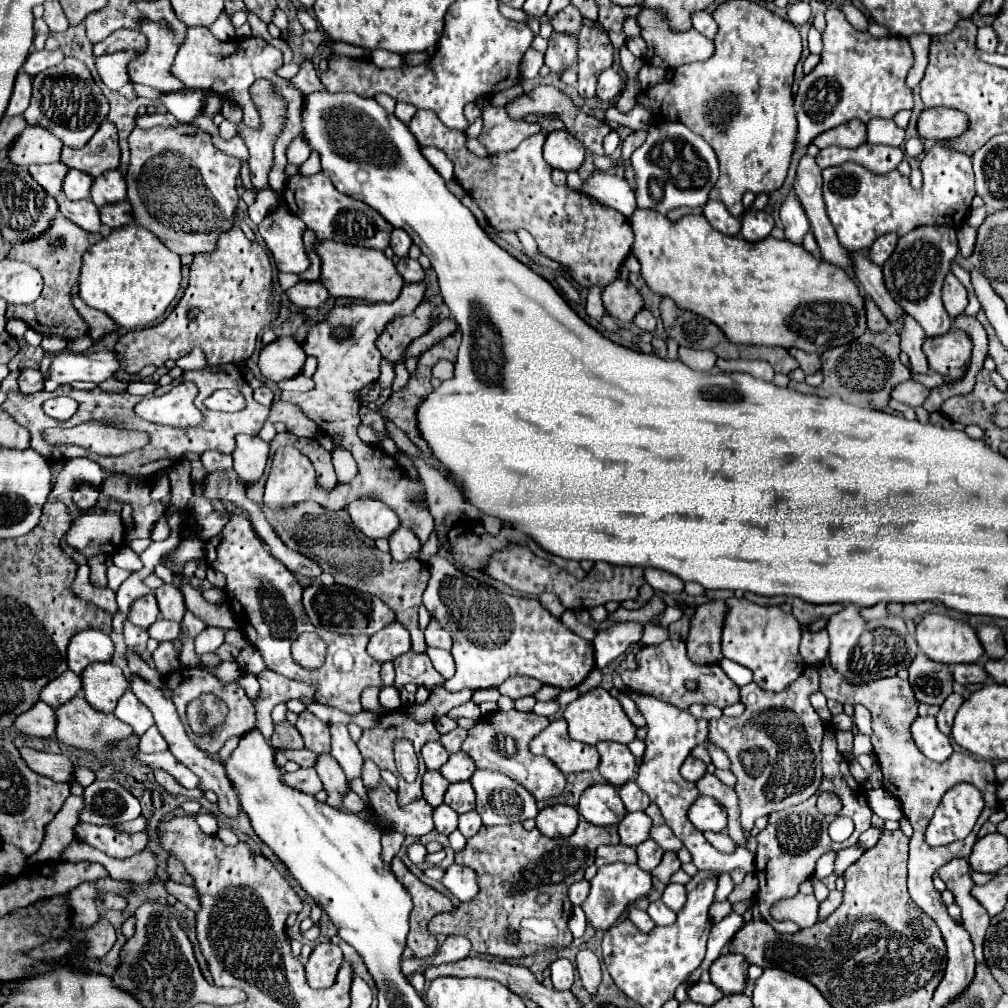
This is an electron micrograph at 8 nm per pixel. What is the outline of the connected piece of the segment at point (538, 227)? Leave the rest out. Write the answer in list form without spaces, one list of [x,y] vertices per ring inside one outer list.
[[[418,110],[408,128],[420,148],[436,146],[454,162],[454,178],[476,200],[494,232],[528,230],[540,254],[564,264],[582,288],[590,288],[592,284],[606,286],[616,280],[634,242],[628,218],[620,216],[620,212],[612,212],[612,208],[604,208],[604,204],[596,204],[596,200],[584,196],[584,192],[552,182],[552,166],[542,158],[544,132],[526,138],[512,152],[480,158],[466,148],[464,131],[446,128],[430,110]]]

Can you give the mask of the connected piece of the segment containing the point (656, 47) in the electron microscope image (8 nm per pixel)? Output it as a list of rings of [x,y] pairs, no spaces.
[[[644,10],[638,16],[638,24],[642,26],[642,38],[648,44],[648,52],[644,56],[646,64],[660,66],[660,68],[678,68],[678,66],[688,64],[688,62],[708,60],[714,52],[714,42],[708,40],[704,34],[696,32],[694,28],[690,28],[688,32],[672,32],[668,28],[668,24],[664,20],[660,20],[660,16],[654,14],[654,10]]]

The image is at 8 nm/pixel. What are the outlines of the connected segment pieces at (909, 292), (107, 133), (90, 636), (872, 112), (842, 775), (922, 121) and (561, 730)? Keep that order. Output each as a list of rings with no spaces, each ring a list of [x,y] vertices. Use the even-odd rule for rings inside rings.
[[[920,226],[898,240],[894,254],[884,264],[884,282],[892,298],[910,314],[926,332],[928,338],[944,336],[952,328],[952,318],[942,306],[940,290],[950,260],[958,254],[958,240],[954,226]]]
[[[110,120],[98,128],[98,132],[87,142],[84,148],[62,148],[62,162],[70,168],[84,170],[96,178],[120,164],[120,148],[118,148],[118,132]]]
[[[82,630],[72,636],[68,644],[68,668],[76,674],[92,662],[110,662],[114,656],[114,644],[110,636],[100,630]]]
[[[828,10],[822,40],[824,50],[820,54],[820,62],[802,78],[794,96],[798,148],[806,148],[824,130],[852,118],[862,122],[872,118],[892,118],[896,112],[910,110],[914,106],[912,90],[906,86],[906,74],[912,68],[912,50],[906,38],[874,38],[868,32],[854,30],[844,20],[842,10]]]
[[[826,730],[824,742],[822,742],[822,790],[830,790],[840,796],[844,808],[840,816],[848,816],[854,820],[854,832],[848,838],[850,842],[858,842],[858,836],[870,828],[870,816],[872,810],[866,802],[866,790],[862,784],[858,784],[852,774],[848,772],[848,762],[842,758],[842,754],[836,750],[834,736]]]
[[[926,108],[918,116],[916,130],[922,138],[930,138],[936,142],[956,138],[964,134],[968,128],[968,118],[952,108]]]
[[[554,720],[548,728],[544,728],[532,742],[530,750],[534,754],[542,754],[552,760],[564,774],[596,770],[598,752],[594,746],[574,742],[568,736],[566,720]]]

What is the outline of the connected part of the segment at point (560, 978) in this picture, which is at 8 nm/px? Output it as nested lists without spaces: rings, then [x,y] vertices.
[[[558,958],[550,964],[552,984],[556,990],[568,990],[574,982],[574,964],[568,958]]]

